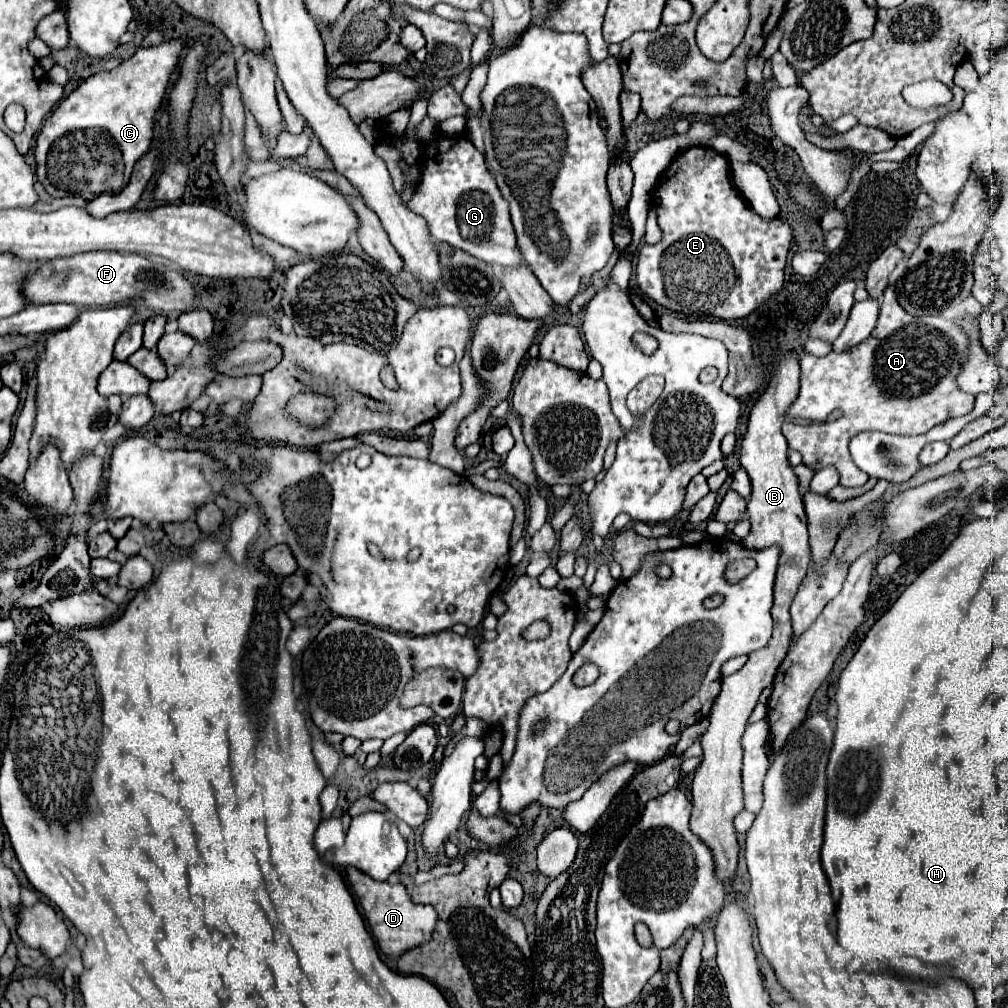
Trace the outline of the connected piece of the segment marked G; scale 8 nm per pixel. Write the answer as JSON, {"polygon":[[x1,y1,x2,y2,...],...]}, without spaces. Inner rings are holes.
{"polygon":[[425,118,419,124,419,140,425,144,425,154,437,162,437,166,423,166,421,188,415,188,407,206,429,222,431,236,437,242,447,242,455,248,469,252,471,256,499,264,503,268,523,264,523,254,517,248,515,230,509,216,509,202,499,192,497,182,485,166,485,158,465,136,443,138,437,128,439,122]]}

